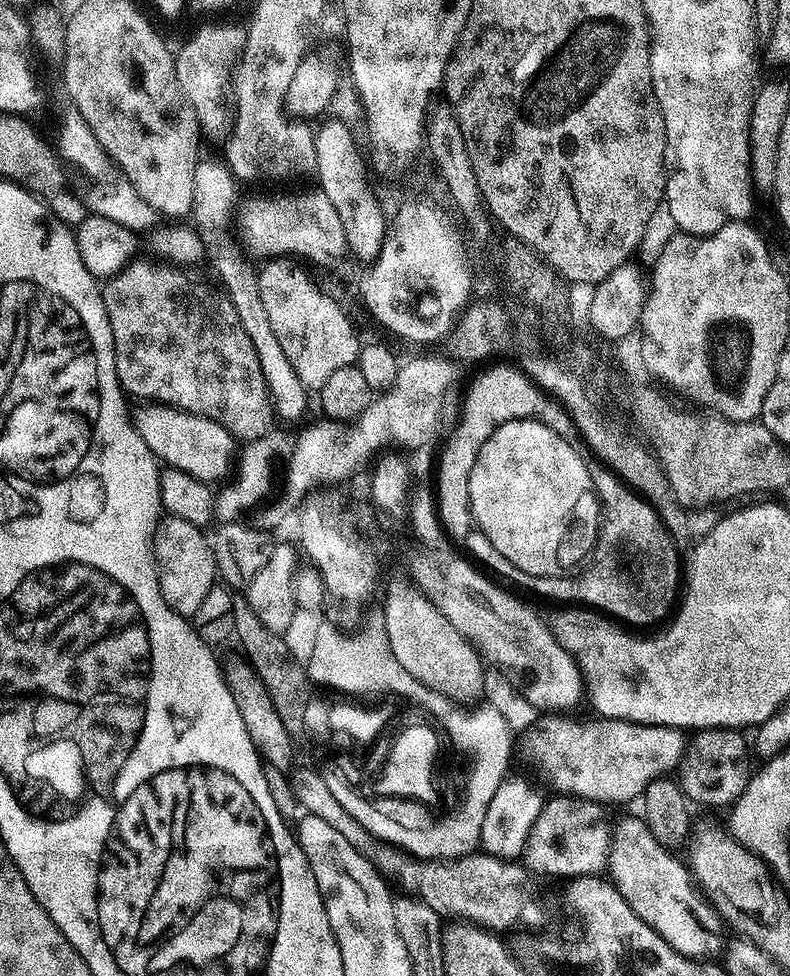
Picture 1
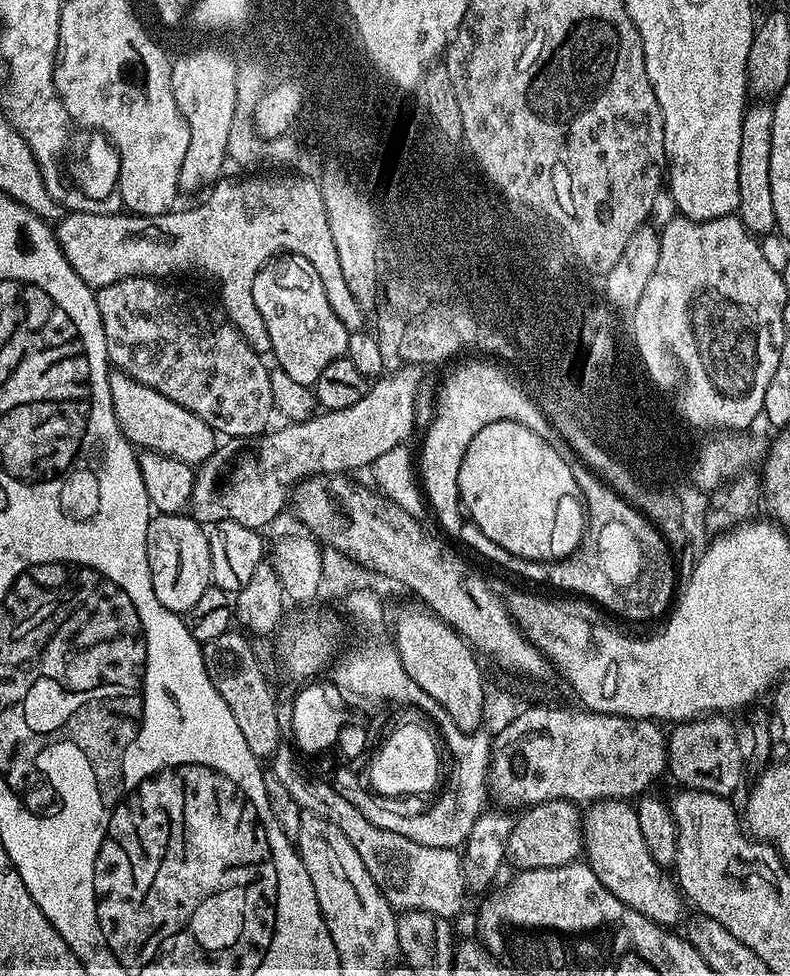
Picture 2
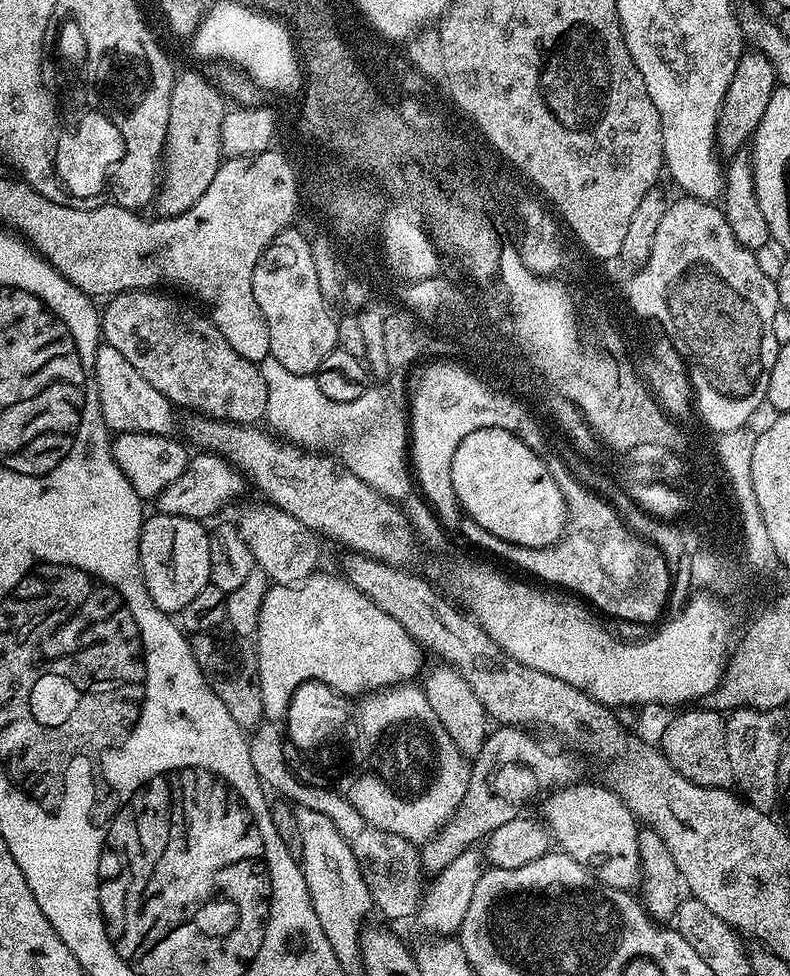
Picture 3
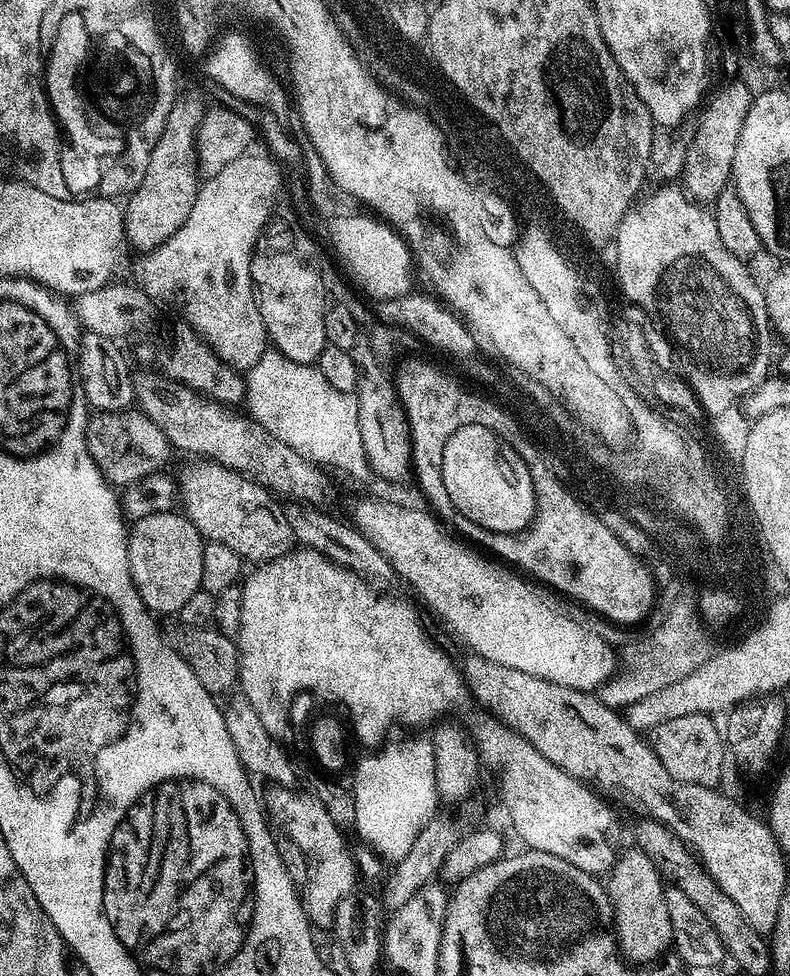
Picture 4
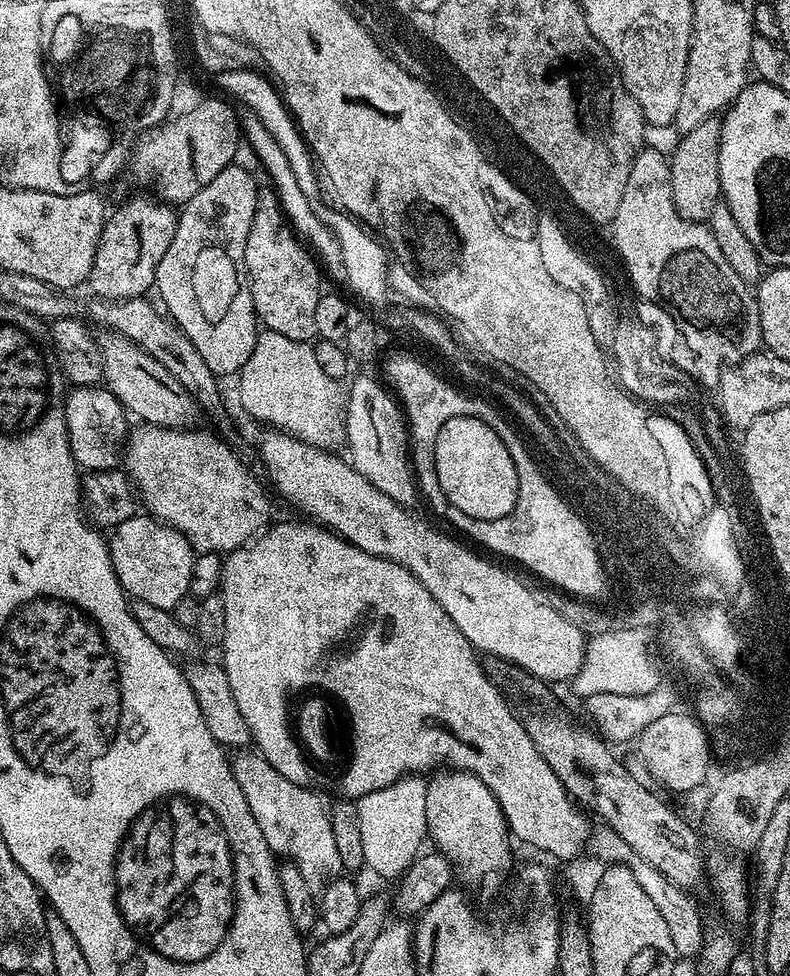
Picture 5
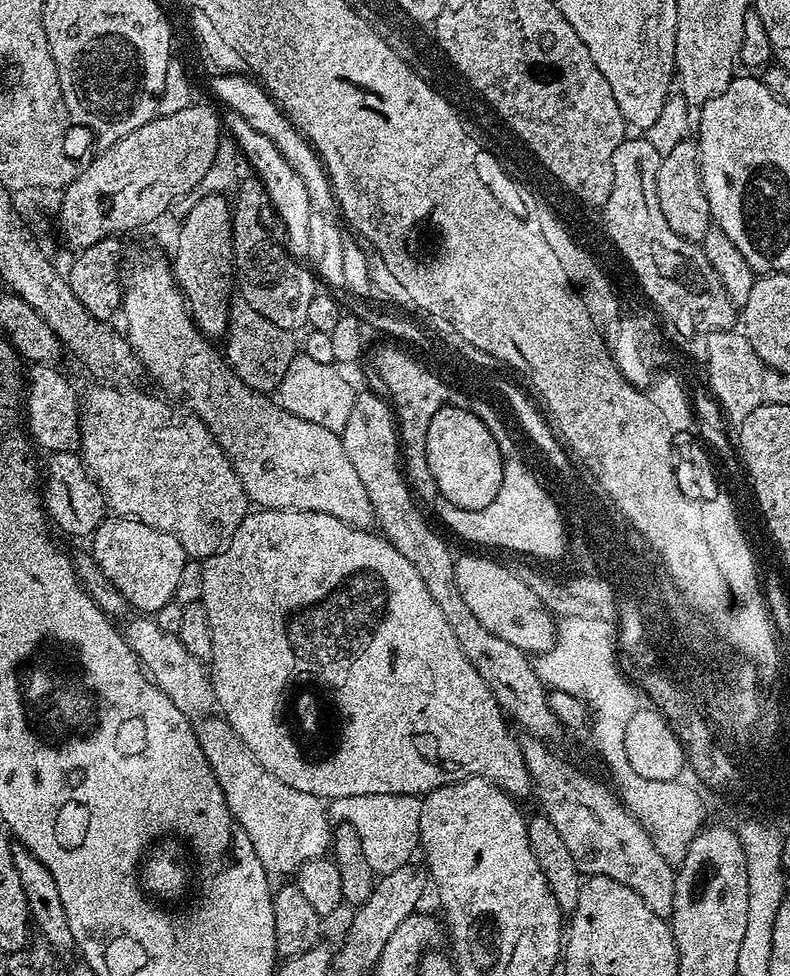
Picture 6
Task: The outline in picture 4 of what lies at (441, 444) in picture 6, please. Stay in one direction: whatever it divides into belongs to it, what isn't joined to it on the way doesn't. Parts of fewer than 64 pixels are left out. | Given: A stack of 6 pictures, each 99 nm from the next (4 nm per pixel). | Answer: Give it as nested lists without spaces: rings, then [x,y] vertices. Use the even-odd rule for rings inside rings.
[[[467,424],[458,430],[454,430],[454,434],[450,434],[450,438],[446,442],[446,450],[442,450],[442,482],[446,486],[446,494],[448,495],[449,505],[459,515],[470,518],[471,522],[476,522],[478,526],[482,526],[486,530],[493,533],[507,533],[507,532],[522,532],[532,522],[532,517],[536,515],[536,495],[534,494],[534,486],[530,478],[530,470],[526,466],[526,462],[518,454],[511,449],[509,444],[505,444],[484,425]]]

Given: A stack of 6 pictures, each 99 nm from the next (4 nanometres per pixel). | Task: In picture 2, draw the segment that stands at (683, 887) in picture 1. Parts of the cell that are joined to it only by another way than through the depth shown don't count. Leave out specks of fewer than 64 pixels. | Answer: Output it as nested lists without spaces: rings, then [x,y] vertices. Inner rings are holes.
[[[597,800],[591,805],[589,812],[585,811],[582,816],[582,831],[584,833],[584,847],[582,849],[583,855],[586,857],[588,867],[594,870],[594,874],[598,878],[598,882],[602,882],[602,886],[606,886],[606,890],[610,890],[610,894],[614,894],[614,898],[618,898],[626,906],[630,906],[634,910],[638,910],[646,918],[650,918],[656,924],[663,924],[665,926],[676,926],[680,920],[680,900],[682,904],[682,893],[675,881],[670,878],[669,873],[660,867],[658,862],[654,862],[654,858],[650,858],[650,850],[646,850],[646,838],[642,838],[642,829],[638,827],[638,814],[635,807],[631,803],[623,800]]]

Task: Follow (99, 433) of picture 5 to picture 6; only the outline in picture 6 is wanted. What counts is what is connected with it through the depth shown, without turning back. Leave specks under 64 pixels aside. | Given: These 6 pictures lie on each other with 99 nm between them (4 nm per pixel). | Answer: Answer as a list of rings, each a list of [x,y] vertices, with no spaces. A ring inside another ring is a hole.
[[[32,364],[26,374],[25,425],[32,442],[46,452],[75,451],[80,443],[80,396],[55,365]]]

